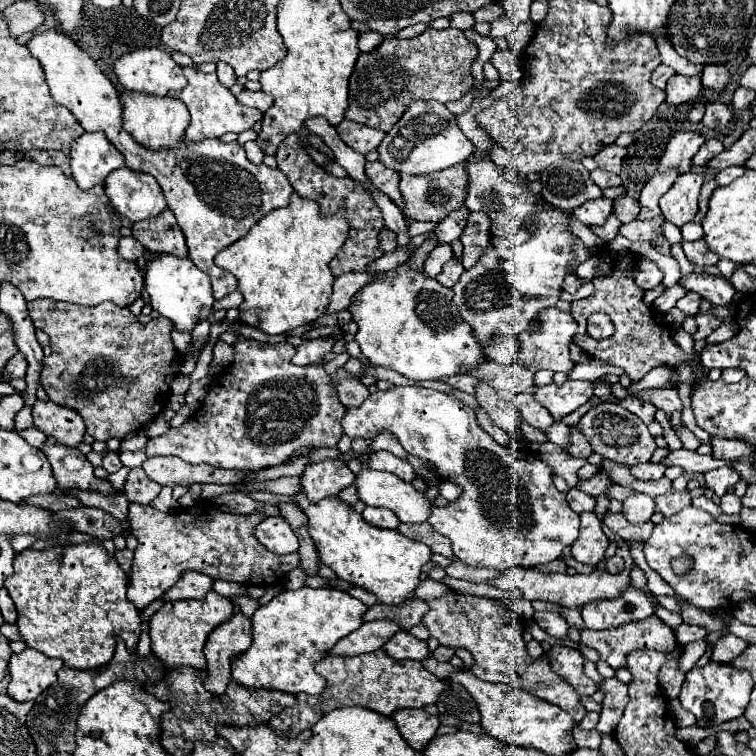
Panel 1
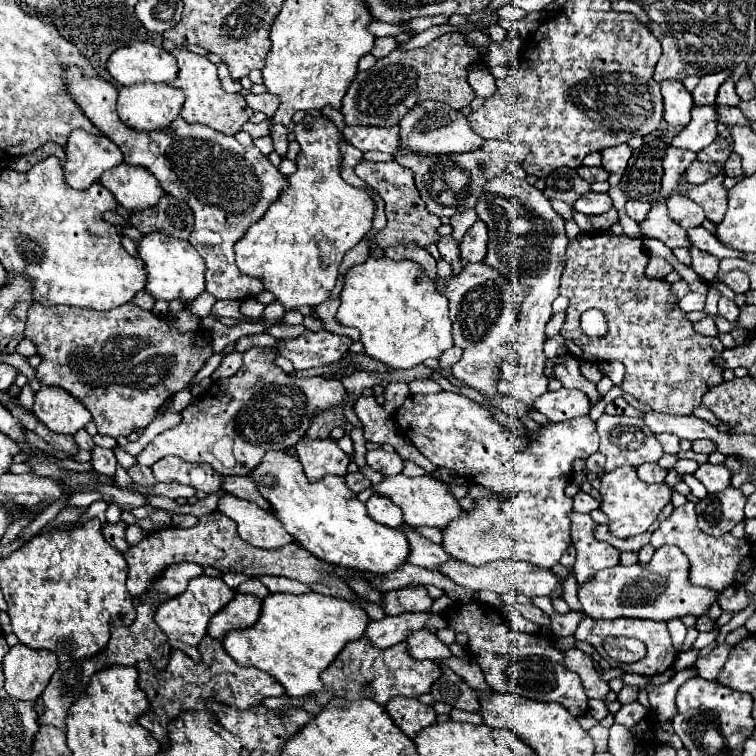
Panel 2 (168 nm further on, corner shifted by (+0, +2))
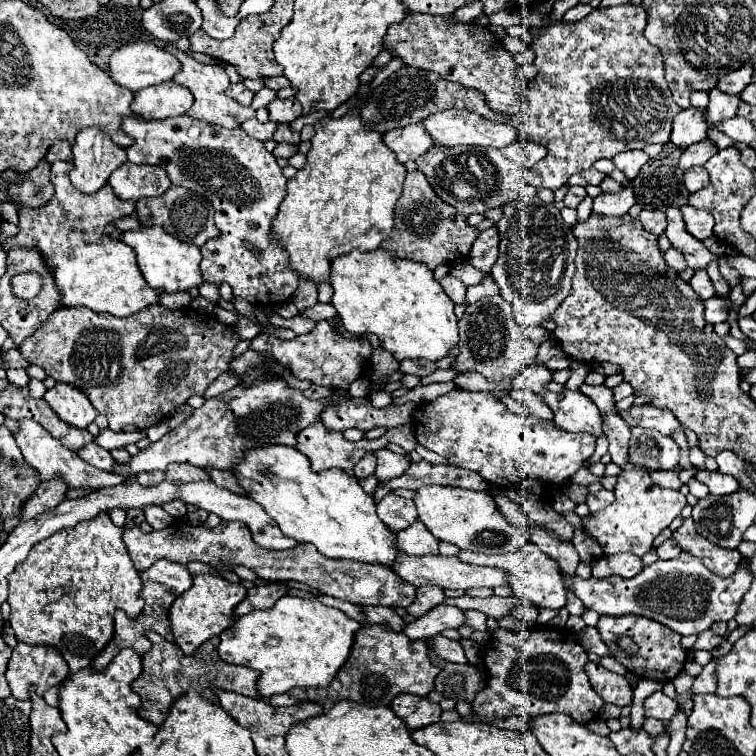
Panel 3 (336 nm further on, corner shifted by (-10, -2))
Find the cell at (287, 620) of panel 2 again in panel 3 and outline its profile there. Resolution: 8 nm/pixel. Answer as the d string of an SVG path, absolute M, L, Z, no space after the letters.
M287 595L271 609L251 611L239 617L233 627L219 635L221 643L217 653L225 663L259 671L257 691L261 697L285 693L291 687L327 687L345 663L359 627L363 625L349 619L339 609Z

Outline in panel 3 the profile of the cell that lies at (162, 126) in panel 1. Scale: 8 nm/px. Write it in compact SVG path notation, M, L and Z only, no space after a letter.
M165 81L137 91L131 109L139 119L151 121L185 115L191 105L193 95L187 91L187 87L177 85L175 81Z

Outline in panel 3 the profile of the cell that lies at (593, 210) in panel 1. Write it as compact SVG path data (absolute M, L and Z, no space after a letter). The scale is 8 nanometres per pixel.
M629 181L623 185L619 193L601 193L593 201L593 211L603 213L603 215L625 215L635 203L637 201L633 195L633 185Z

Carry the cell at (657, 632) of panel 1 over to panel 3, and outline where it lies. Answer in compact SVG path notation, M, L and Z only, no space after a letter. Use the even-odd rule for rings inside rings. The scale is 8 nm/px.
M603 615L599 619L597 631L599 631L603 643L613 653L613 657L619 663L623 663L639 679L653 679L653 681L667 683L667 681L673 681L685 665L687 649L681 645L681 635L663 627L661 623L655 623L653 619L643 619L641 615L621 615L621 617ZM619 635L631 637L633 643L639 647L639 655L623 655L623 651L619 651L619 647L615 647L615 639L619 639Z

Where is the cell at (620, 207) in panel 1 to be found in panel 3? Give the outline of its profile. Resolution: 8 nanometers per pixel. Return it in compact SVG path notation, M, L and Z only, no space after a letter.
M641 211L639 219L641 219L643 227L653 235L661 235L667 227L667 217L663 211Z

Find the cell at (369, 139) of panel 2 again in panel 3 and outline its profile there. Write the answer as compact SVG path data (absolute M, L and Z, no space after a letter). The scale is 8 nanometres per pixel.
M423 123L393 129L383 135L383 141L391 151L395 151L401 163L417 161L425 151L429 151L435 145L431 135L427 135L427 129L423 127Z

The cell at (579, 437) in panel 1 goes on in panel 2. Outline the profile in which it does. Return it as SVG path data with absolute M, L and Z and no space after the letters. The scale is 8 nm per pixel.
M441 391L435 395L409 395L405 403L395 411L395 421L405 431L409 441L429 461L455 471L457 475L465 477L475 485L483 485L485 489L493 491L503 499L497 501L495 497L481 497L477 499L471 511L463 511L459 519L449 521L449 525L443 529L443 549L453 559L465 561L469 565L485 565L503 559L521 559L545 569L551 569L561 559L561 555L567 551L571 543L573 499L565 497L563 493L573 471L571 463L575 459L587 459L599 447L599 435L589 415L561 423L549 423L541 429L539 435L529 435L527 441L527 437L497 425L489 409L481 407L479 403L467 399L461 393Z

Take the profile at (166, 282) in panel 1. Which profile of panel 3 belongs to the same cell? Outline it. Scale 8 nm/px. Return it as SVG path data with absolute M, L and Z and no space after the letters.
M139 227L135 231L125 231L121 235L121 241L127 243L137 253L137 265L145 281L149 283L149 287L175 293L175 291L187 291L189 287L197 287L203 283L201 269L199 269L201 263L199 247L177 241L161 227Z

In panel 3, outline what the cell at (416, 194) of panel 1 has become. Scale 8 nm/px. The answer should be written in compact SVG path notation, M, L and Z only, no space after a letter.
M515 141L507 147L443 147L433 145L419 161L419 171L427 177L435 193L459 213L485 213L487 209L501 207L517 199L519 189L525 185L523 171L533 167L547 155L547 149L531 141Z

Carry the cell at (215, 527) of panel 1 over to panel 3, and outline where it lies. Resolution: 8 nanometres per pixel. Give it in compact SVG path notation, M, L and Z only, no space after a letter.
M175 521L161 531L143 533L139 527L123 529L123 543L129 551L131 561L139 573L147 571L155 561L169 559L175 563L201 561L225 571L233 571L235 565L245 565L255 571L259 579L265 581L299 581L309 587L319 589L325 595L339 597L355 605L385 605L385 607L409 607L415 599L415 587L405 583L389 567L371 565L371 563L351 563L347 559L327 559L319 555L317 547L311 543L299 543L293 549L269 551L259 547L251 539L251 531L241 521L221 521L217 527L207 529L205 525L189 525Z

